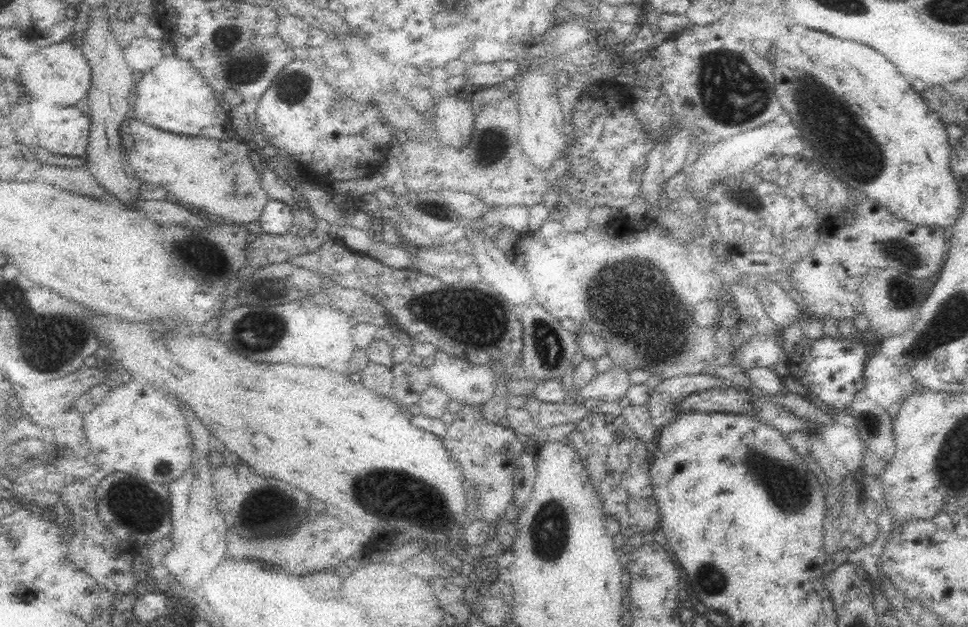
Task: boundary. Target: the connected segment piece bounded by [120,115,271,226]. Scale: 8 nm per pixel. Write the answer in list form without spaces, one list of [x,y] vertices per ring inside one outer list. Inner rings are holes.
[[[131,115],[122,122],[120,135],[130,168],[135,172],[138,183],[146,181],[161,186],[169,192],[170,200],[184,208],[196,209],[219,221],[246,226],[259,220],[264,207],[271,201],[261,187],[259,178],[260,164],[264,158],[260,147],[235,138],[215,139],[169,133],[147,125]]]

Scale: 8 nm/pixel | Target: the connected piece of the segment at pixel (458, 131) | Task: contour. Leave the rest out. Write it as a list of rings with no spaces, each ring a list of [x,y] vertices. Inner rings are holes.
[[[450,96],[438,102],[436,108],[436,128],[444,142],[454,148],[468,146],[475,123],[475,114],[470,99]]]

